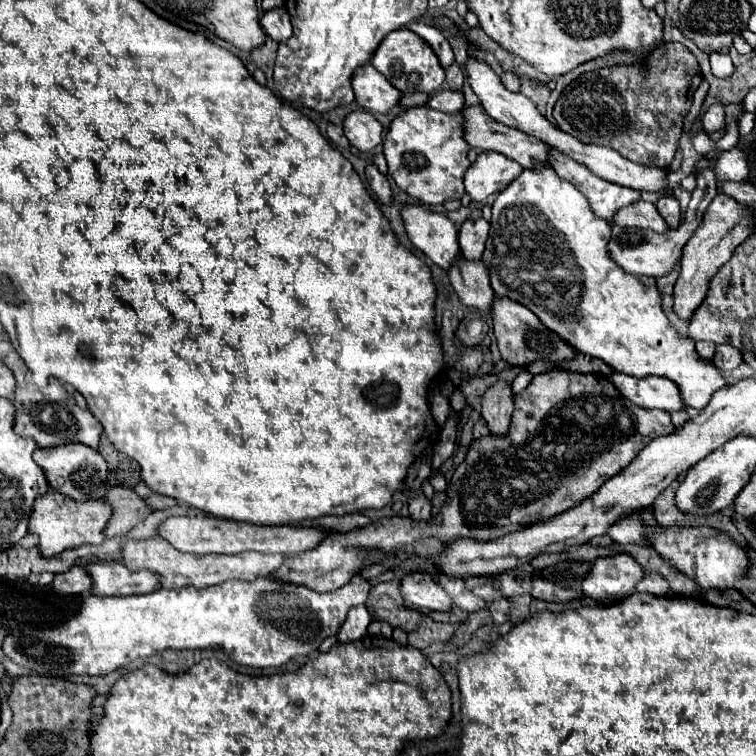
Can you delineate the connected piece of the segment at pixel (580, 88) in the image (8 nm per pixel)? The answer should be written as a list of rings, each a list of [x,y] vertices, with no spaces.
[[[663,45],[647,59],[647,63],[655,59],[663,59],[663,61],[653,63],[647,71],[647,77],[643,77],[639,65],[621,65],[621,67],[609,67],[609,69],[597,69],[593,73],[585,73],[577,81],[569,83],[563,89],[563,95],[559,97],[553,109],[553,117],[557,125],[569,135],[573,135],[575,139],[579,139],[581,143],[605,145],[619,151],[623,157],[633,159],[635,163],[647,163],[649,167],[667,169],[679,147],[683,119],[691,109],[693,93],[701,83],[701,69],[695,55],[683,45]]]

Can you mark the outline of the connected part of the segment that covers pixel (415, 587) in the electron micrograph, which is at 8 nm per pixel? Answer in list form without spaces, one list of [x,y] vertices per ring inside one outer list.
[[[413,573],[401,579],[401,595],[415,609],[433,609],[433,611],[451,611],[451,595],[431,579],[429,573]]]

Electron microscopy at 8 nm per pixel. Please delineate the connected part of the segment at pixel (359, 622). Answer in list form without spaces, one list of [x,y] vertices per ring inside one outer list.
[[[365,605],[351,607],[335,637],[337,637],[339,643],[357,641],[357,639],[361,639],[361,637],[367,635],[367,627],[369,627],[369,623],[371,623],[371,617],[369,617]]]

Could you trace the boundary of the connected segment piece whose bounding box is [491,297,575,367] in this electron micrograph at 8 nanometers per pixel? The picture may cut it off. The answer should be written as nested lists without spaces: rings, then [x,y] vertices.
[[[495,297],[493,305],[491,305],[491,315],[493,315],[493,331],[495,331],[495,337],[499,343],[501,357],[509,365],[523,367],[537,359],[561,361],[561,359],[575,355],[575,351],[571,351],[571,347],[567,347],[567,343],[563,343],[563,339],[559,339],[559,335],[555,335],[553,331],[547,331],[547,327],[543,327],[543,323],[539,323],[539,319],[535,319],[535,315],[531,315],[531,311],[527,311],[527,307],[523,307],[521,303],[515,303],[513,299]]]

